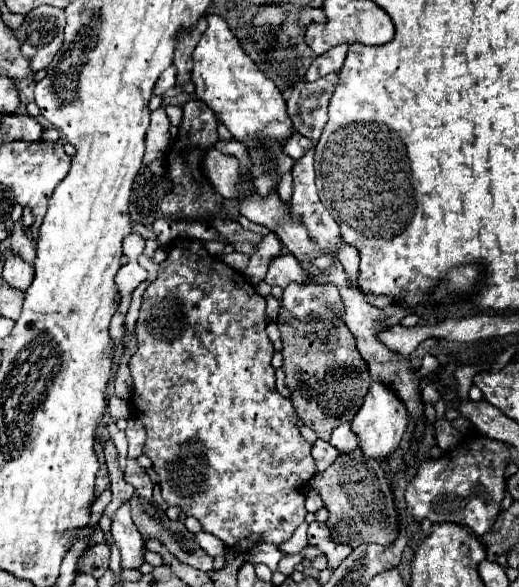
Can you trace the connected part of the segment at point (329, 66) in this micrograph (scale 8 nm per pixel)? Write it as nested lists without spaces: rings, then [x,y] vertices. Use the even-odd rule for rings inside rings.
[[[342,43],[334,49],[328,51],[328,55],[320,55],[314,59],[314,63],[310,65],[308,73],[306,73],[306,81],[316,81],[328,73],[338,73],[344,65],[344,59],[346,59],[346,53],[348,53],[348,45]]]

